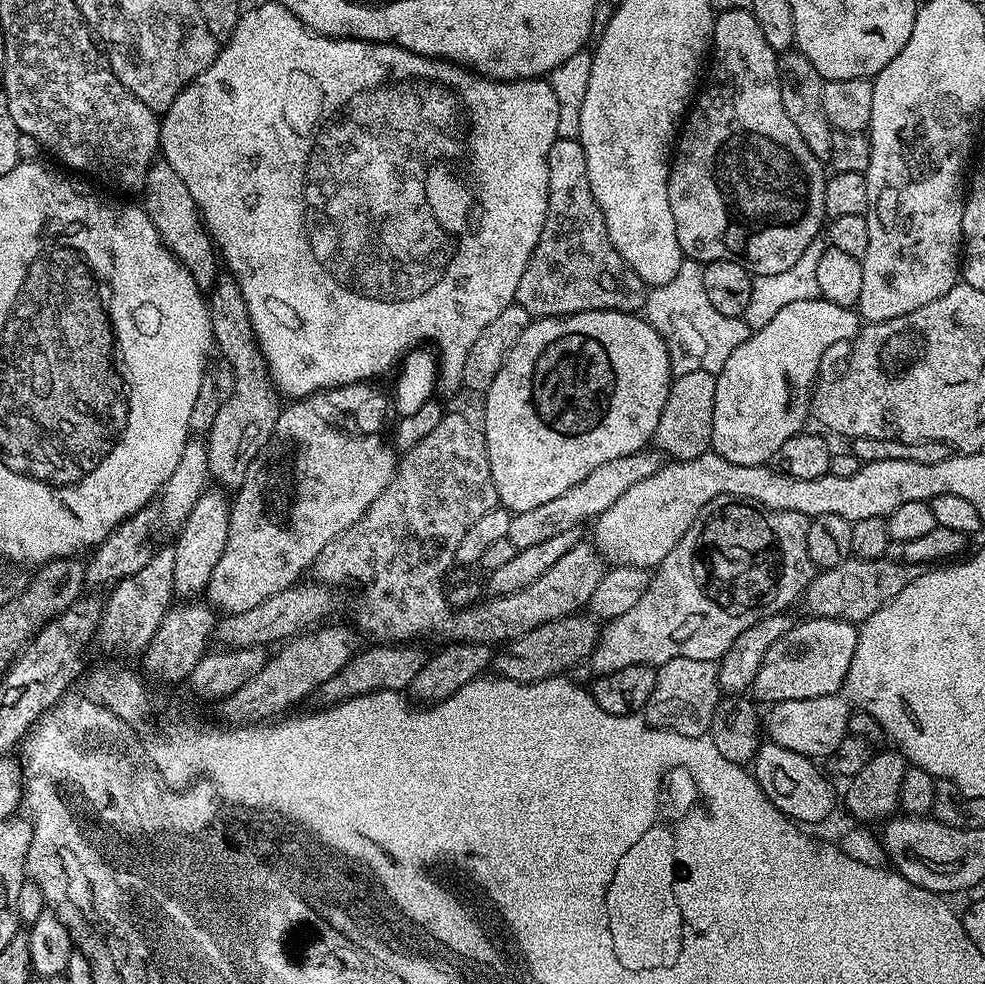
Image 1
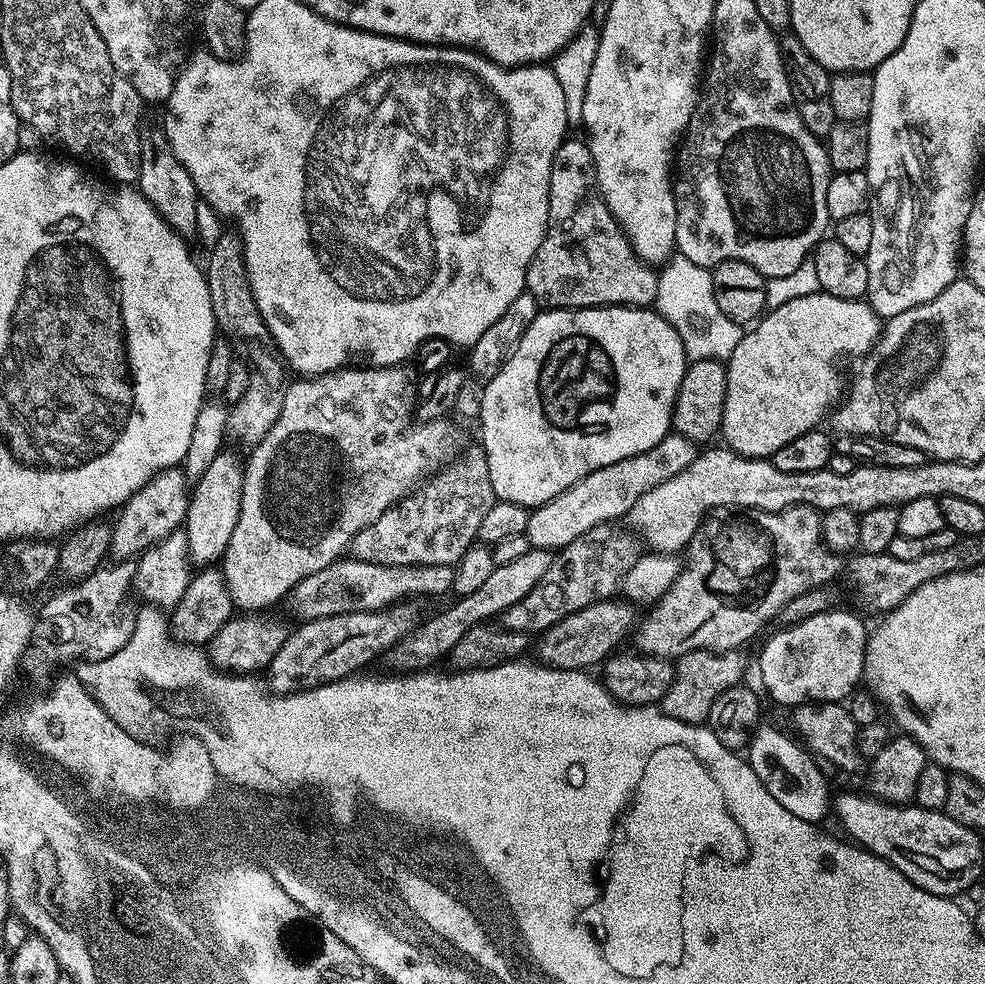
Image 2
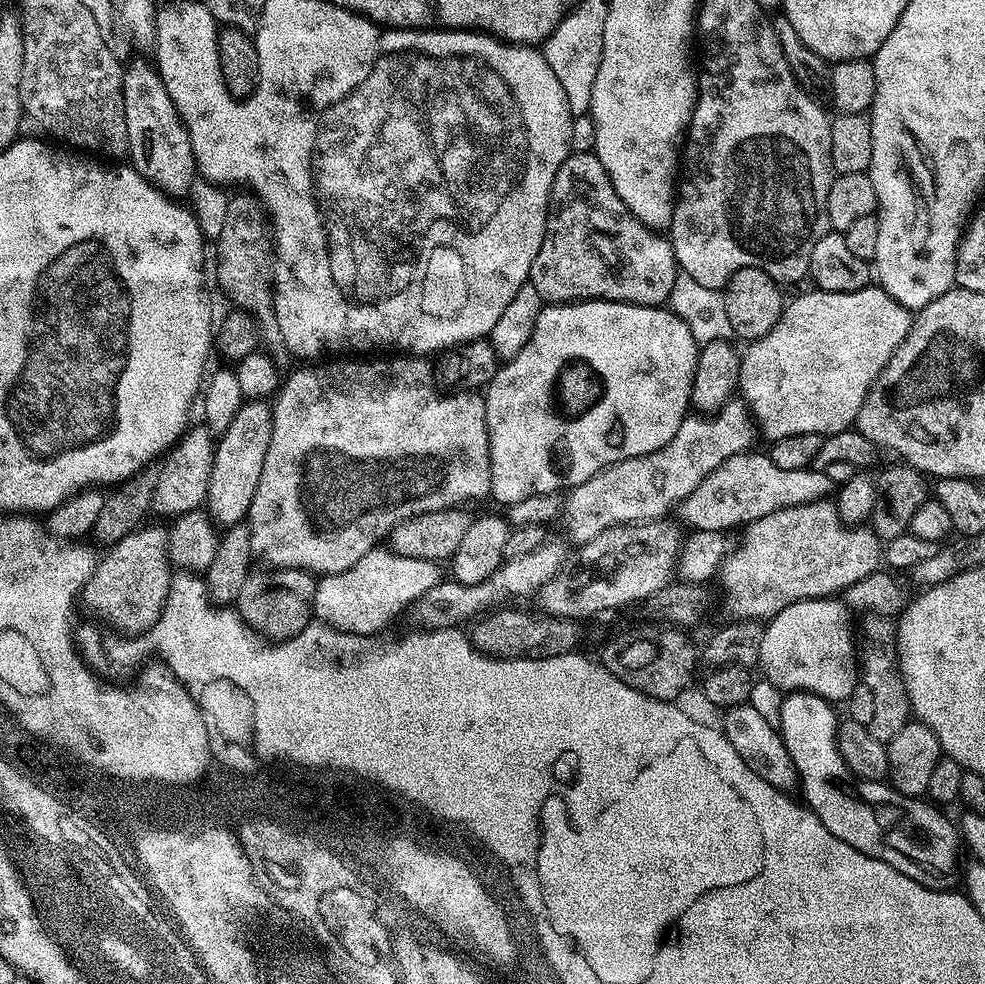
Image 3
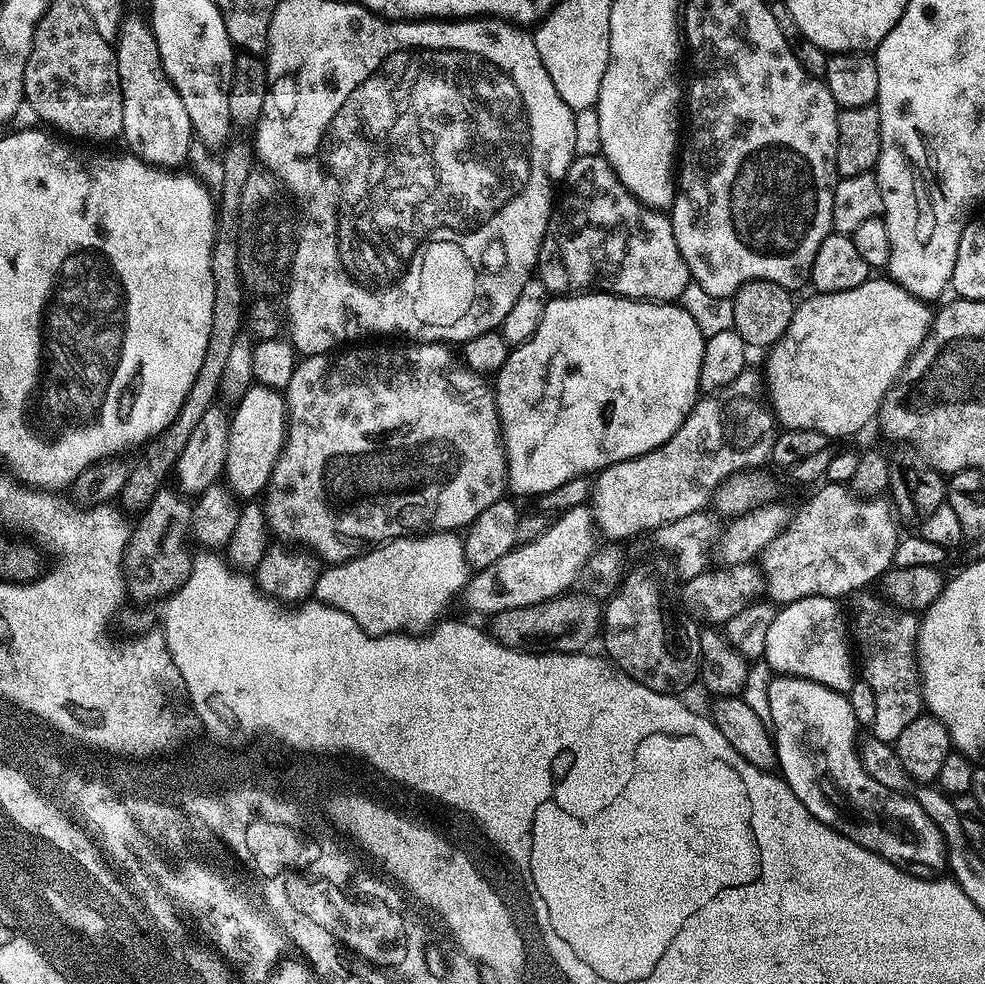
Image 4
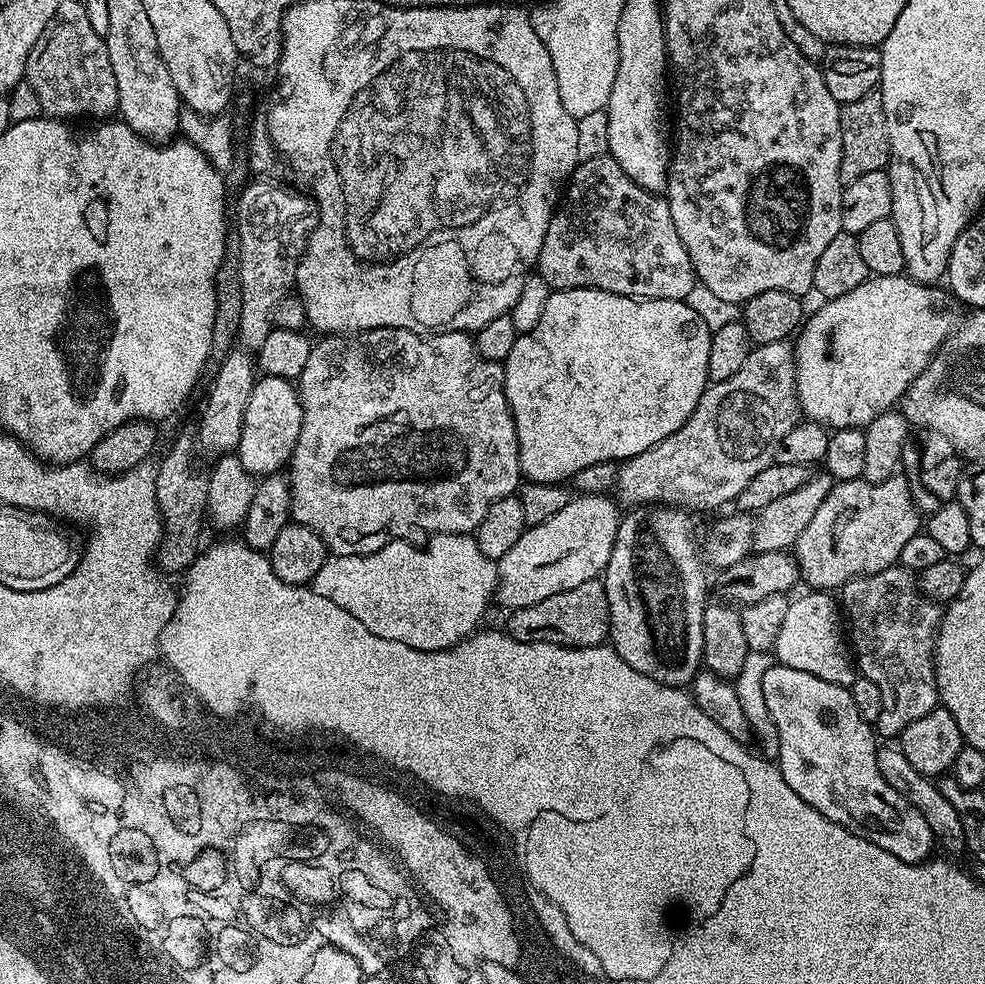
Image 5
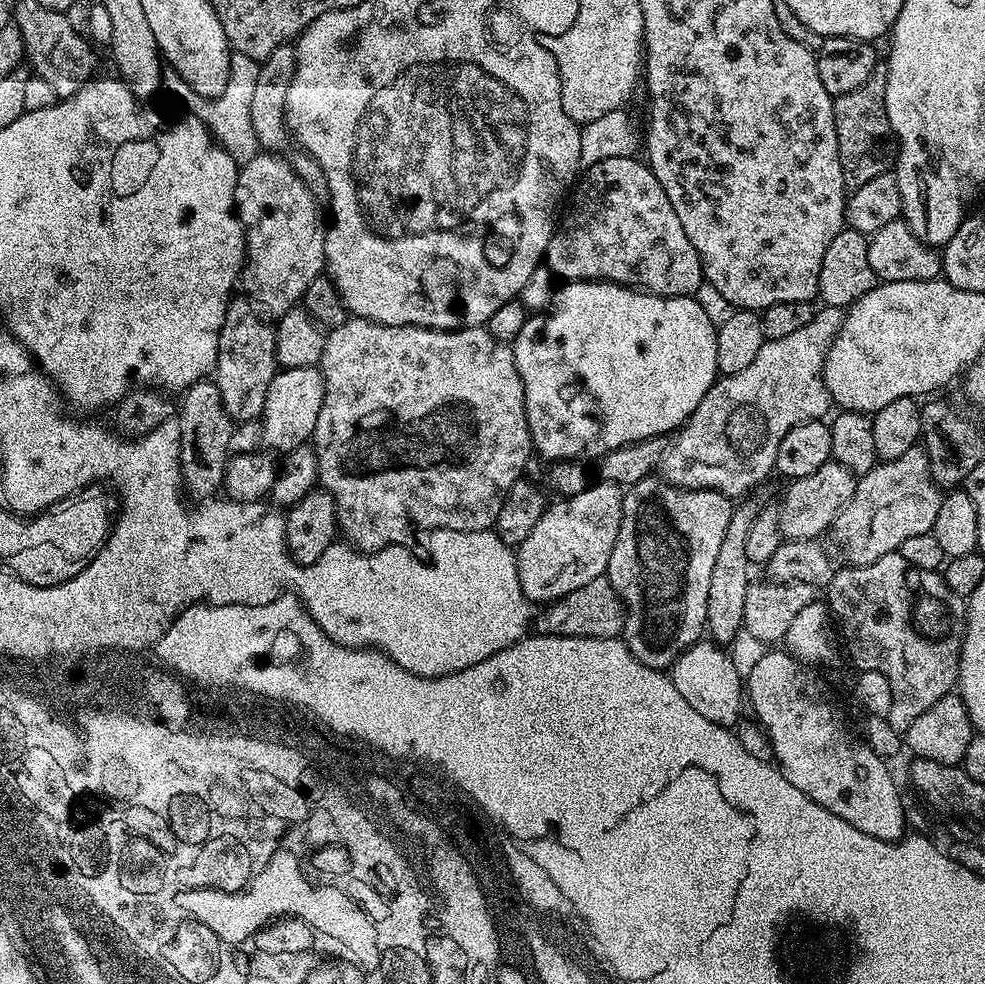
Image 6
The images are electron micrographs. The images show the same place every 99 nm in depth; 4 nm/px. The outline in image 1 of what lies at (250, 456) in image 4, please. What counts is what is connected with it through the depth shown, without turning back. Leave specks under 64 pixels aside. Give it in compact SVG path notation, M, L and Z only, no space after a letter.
M212 486L205 490L194 502L194 510L190 510L190 518L178 529L176 542L174 542L174 580L173 590L180 598L200 598L205 595L210 574L214 574L214 566L218 566L218 558L222 558L222 550L226 550L226 538L230 530L230 500L224 497L225 493L219 487Z

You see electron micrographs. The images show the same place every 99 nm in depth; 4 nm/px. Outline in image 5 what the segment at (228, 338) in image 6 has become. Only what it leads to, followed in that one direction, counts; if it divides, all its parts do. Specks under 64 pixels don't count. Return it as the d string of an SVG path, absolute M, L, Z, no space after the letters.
M233 350L225 360L219 361L216 377L212 380L212 389L208 392L208 401L204 404L204 413L200 416L198 448L201 453L209 452L212 458L235 453L242 438L242 422L246 418L246 406L250 406L250 394L258 379L258 365L253 353L247 350Z

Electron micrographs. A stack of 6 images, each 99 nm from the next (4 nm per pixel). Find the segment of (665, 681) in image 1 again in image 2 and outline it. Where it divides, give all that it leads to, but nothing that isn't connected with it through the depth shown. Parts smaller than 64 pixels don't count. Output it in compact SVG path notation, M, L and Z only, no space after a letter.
M699 648L693 652L682 654L675 661L674 682L670 690L660 701L658 707L670 718L678 718L687 724L703 725L710 714L710 706L714 706L714 698L722 694L730 686L741 683L748 672L748 660L740 650L730 652L708 652Z

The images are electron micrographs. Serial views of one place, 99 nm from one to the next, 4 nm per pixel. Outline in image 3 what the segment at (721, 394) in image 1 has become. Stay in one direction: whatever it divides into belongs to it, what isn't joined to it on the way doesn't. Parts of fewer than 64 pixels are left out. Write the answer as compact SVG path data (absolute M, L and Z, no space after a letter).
M869 286L857 292L811 291L804 292L801 296L794 297L793 300L791 297L785 303L784 312L778 318L778 322L774 322L774 326L765 336L751 341L745 347L748 349L743 349L740 357L738 392L744 403L748 405L748 410L752 415L759 435L761 437L765 436L765 441L768 442L778 438L790 438L790 434L810 434L811 432L816 432L819 436L825 437L832 436L835 432L849 431L855 425L858 418L858 410L862 410L862 402L866 398L870 386L878 378L878 374L884 369L886 362L890 362L890 358L894 354L896 347L902 342L902 338L906 338L906 334L910 330L914 319L913 313L909 309L901 306L894 298L890 298L890 294L886 294L883 288L879 286Z

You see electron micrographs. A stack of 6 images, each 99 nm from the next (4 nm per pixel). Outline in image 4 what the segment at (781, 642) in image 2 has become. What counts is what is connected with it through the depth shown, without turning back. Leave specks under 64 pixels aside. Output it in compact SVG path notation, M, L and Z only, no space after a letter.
M811 596L783 605L777 611L766 633L763 654L773 673L818 682L830 690L845 694L855 686L858 672L852 669L854 648L850 643L850 624L846 612L844 616L843 610L836 604L839 603L831 596Z

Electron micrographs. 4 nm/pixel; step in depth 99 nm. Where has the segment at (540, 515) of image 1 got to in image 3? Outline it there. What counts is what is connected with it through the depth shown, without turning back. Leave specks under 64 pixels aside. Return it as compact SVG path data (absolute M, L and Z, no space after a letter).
M733 398L727 406L715 414L689 414L684 417L682 426L678 426L678 434L666 442L658 450L650 454L642 454L638 458L626 458L622 462L604 468L594 478L579 484L577 488L567 493L562 504L562 521L573 545L579 546L590 542L602 530L613 528L615 524L635 524L646 520L659 520L669 515L668 511L675 509L698 485L702 483L726 458L737 456L739 452L747 452L753 447L752 439L757 439L758 429L743 399Z

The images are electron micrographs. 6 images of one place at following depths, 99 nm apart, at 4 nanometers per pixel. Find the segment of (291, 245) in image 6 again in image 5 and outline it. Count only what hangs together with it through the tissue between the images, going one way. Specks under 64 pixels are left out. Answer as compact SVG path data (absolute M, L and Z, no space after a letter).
M249 182L239 189L240 196L234 212L235 235L240 239L240 281L242 282L242 322L238 344L241 349L253 354L266 342L266 337L272 333L274 327L272 316L276 307L283 299L290 295L294 288L294 264L284 257L284 244L280 241L280 227L291 216L296 216L304 208L304 200L300 196L291 196L272 184L255 184Z

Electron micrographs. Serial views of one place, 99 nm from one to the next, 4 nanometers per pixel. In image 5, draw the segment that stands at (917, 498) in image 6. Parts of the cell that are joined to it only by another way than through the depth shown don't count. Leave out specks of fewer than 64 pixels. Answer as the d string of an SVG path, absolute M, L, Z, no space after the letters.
M903 475L891 476L886 478L886 482L877 484L866 482L863 478L836 482L826 502L822 502L814 518L810 518L810 526L806 526L806 530L802 530L797 538L794 555L800 566L801 577L805 581L808 579L809 589L839 590L855 576L869 576L883 568L893 567L899 561L902 546L906 546L906 542L910 542L910 538L914 538L914 534L921 528L922 513L913 502L910 486Z

